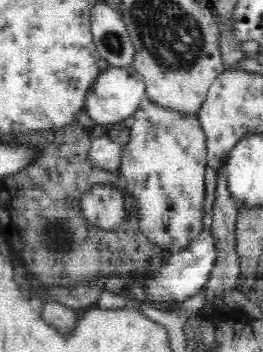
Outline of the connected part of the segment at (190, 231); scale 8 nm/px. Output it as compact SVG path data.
M148 98L134 111L134 120L118 172L136 202L142 234L158 251L177 254L204 230L206 135L196 115L180 114Z

